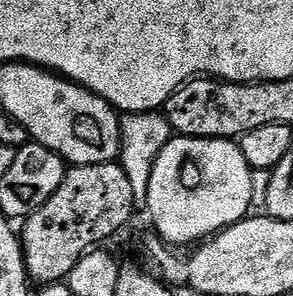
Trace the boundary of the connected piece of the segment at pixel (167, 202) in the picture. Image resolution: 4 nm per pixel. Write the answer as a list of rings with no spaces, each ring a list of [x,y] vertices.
[[[173,135],[168,145],[158,154],[154,170],[150,174],[146,211],[152,215],[152,224],[160,235],[157,237],[169,246],[192,246],[245,219],[253,207],[253,171],[235,139],[207,140],[201,136]]]

